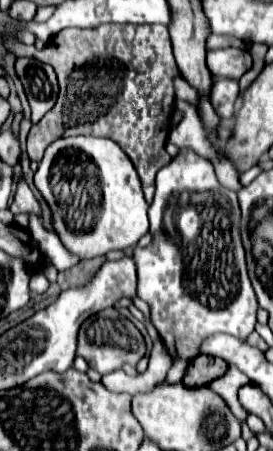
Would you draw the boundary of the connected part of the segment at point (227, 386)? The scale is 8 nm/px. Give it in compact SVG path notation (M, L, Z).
M230 366L230 368L228 368L228 372L226 372L222 378L216 378L214 382L210 382L210 384L208 384L216 394L220 394L220 396L226 400L226 404L230 406L230 410L234 412L234 416L236 416L238 420L242 420L242 422L246 422L248 412L240 406L236 392L238 392L238 388L240 388L240 386L244 386L246 382L248 382L248 380L246 380L246 376L244 376L238 368Z

